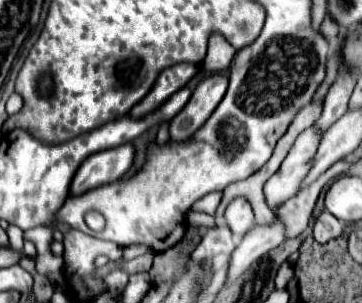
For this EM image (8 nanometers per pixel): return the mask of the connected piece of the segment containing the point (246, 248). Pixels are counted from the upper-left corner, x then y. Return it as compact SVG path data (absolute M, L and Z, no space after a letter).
M275 209L273 223L255 225L237 245L237 249L231 253L231 267L229 267L231 279L237 279L241 273L249 269L249 265L253 265L253 261L257 261L259 257L263 257L267 251L271 251L273 247L277 247L283 241L285 241L283 225L279 225L279 215Z

